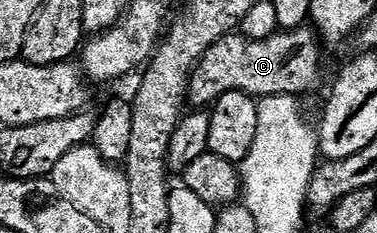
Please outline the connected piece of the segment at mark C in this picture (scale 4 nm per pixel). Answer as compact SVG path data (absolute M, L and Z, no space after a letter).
M301 26L291 30L280 30L277 36L268 36L265 40L251 40L248 36L233 34L223 36L206 54L198 61L192 71L192 80L188 83L187 103L193 109L204 110L216 103L222 94L231 92L244 92L253 98L265 96L295 96L303 97L303 92L308 92L320 80L320 48L322 41L311 27Z

